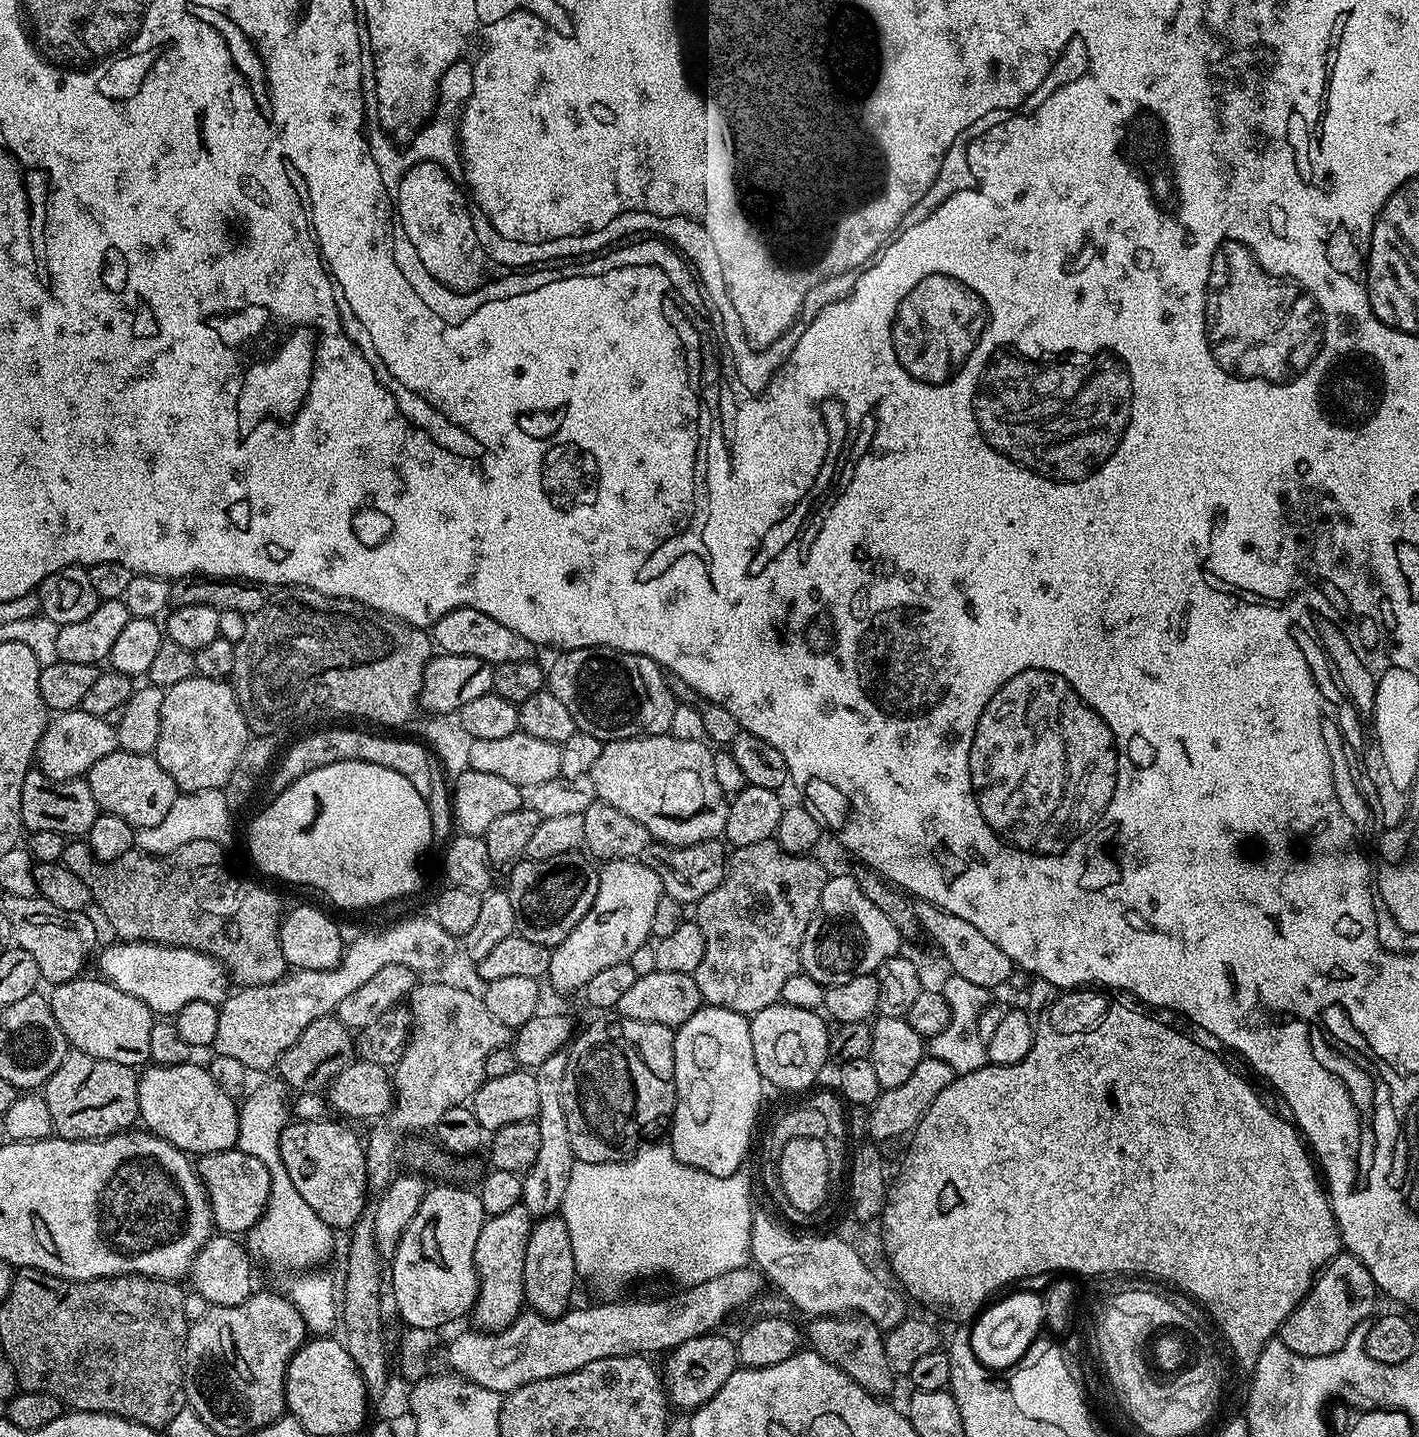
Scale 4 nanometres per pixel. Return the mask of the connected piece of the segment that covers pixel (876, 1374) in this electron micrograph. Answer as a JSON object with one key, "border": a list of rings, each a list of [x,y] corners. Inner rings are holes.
{"border":[[[845,1314],[843,1316],[818,1316],[809,1319],[806,1324],[806,1340],[810,1343],[811,1351],[817,1352],[826,1362],[838,1366],[862,1390],[866,1390],[872,1396],[887,1397],[888,1391],[895,1386],[898,1375],[891,1368],[890,1359],[886,1354],[884,1345],[885,1337],[882,1330],[874,1322],[870,1322],[865,1316]]]}

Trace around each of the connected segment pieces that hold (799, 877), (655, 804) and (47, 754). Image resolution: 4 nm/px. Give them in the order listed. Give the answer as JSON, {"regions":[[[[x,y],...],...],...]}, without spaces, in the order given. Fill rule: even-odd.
{"regions":[[[[775,839],[754,842],[754,846],[735,849],[728,858],[728,872],[718,890],[710,890],[706,898],[694,905],[694,922],[706,938],[706,954],[694,973],[700,999],[713,1008],[741,1012],[749,1018],[758,1010],[777,1003],[795,972],[801,971],[800,947],[806,930],[820,905],[826,871],[811,855],[795,856],[776,843]]],[[[670,735],[610,740],[590,775],[597,797],[642,822],[653,841],[686,846],[717,839],[726,826],[729,797],[714,778],[713,755],[707,743],[682,742]]],[[[78,707],[73,712],[62,712],[49,719],[36,747],[35,763],[51,780],[74,780],[83,777],[98,758],[106,758],[106,754],[117,748],[116,729],[107,724],[103,716],[86,714]]]]}

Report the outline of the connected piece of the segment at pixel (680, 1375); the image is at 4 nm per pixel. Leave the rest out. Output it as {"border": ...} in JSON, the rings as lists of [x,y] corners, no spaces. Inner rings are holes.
{"border":[[[713,1330],[704,1336],[690,1338],[682,1342],[677,1348],[667,1353],[668,1376],[666,1372],[666,1392],[671,1403],[680,1408],[695,1410],[704,1401],[709,1400],[734,1374],[738,1367],[736,1354],[736,1340],[733,1337],[723,1336],[723,1331]]]}

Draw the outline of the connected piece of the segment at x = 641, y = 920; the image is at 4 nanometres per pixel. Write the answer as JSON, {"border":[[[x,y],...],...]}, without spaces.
{"border":[[[643,859],[607,861],[600,868],[600,885],[594,906],[590,906],[582,922],[578,922],[578,926],[552,948],[547,983],[552,983],[560,992],[579,993],[601,970],[618,966],[618,962],[628,962],[638,946],[649,943],[654,909],[658,906],[658,898],[663,896],[664,887],[658,882],[658,874],[654,874]]]}

